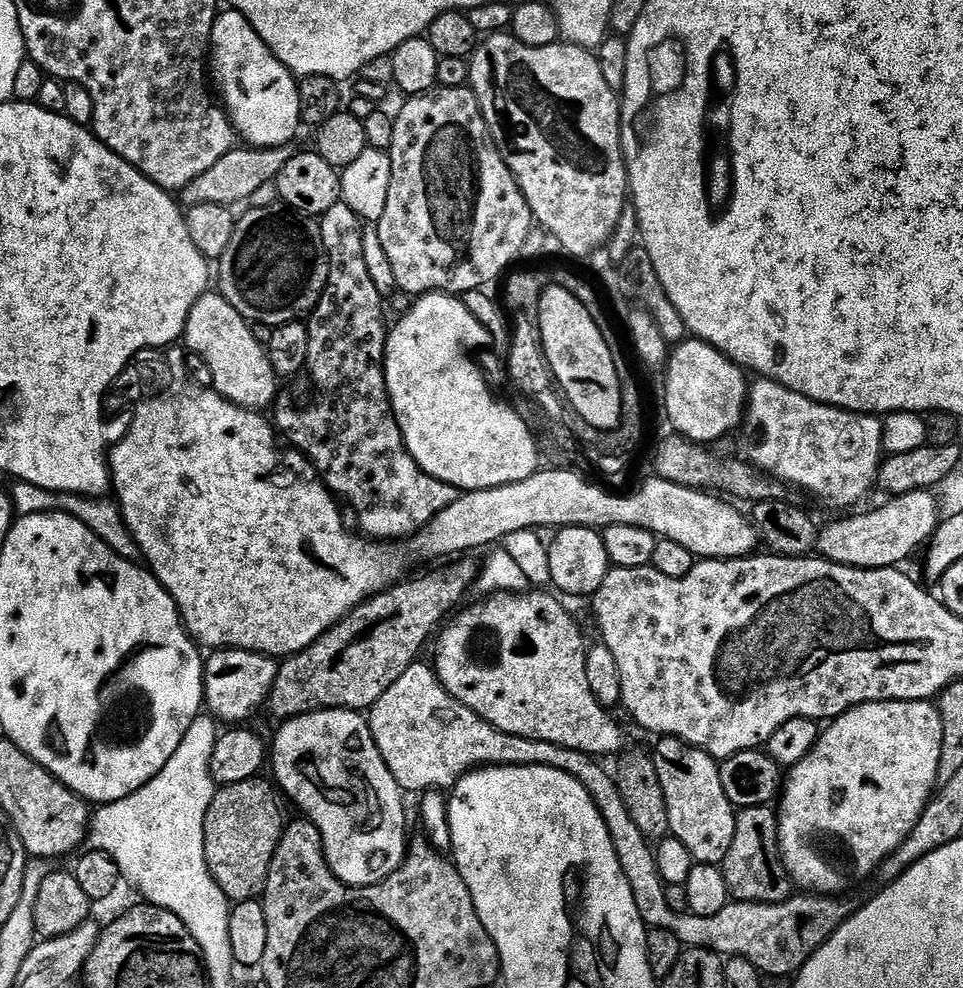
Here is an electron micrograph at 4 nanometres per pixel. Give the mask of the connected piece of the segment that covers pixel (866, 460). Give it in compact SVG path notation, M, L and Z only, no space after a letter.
M760 378L755 382L757 384L753 388L751 385L746 392L746 423L743 428L748 437L744 440L743 459L757 472L781 485L793 484L809 492L814 499L824 500L828 508L855 509L852 507L874 488L876 474L882 463L884 448L881 421L862 412L847 412L845 408L819 404L773 380Z

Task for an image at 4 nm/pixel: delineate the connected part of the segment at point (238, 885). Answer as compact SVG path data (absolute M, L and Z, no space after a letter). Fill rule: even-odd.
M251 778L221 787L209 804L207 801L202 812L202 834L204 830L202 864L232 902L247 901L252 887L253 892L257 887L258 873L266 857L278 843L276 816L268 805L268 788L258 779Z

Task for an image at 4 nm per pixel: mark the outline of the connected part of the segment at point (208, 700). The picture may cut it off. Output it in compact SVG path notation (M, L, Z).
M226 648L223 650L216 650L211 653L212 656L209 658L205 664L202 664L202 704L206 707L207 715L215 717L217 721L223 722L225 720L226 725L228 726L236 726L239 725L241 722L239 720L244 720L247 718L248 715L251 714L252 711L255 710L256 707L263 705L265 703L266 697L268 695L268 689L272 686L272 680L276 676L276 670L278 667L277 661L275 659L263 656L261 652L247 652L246 650L242 650L241 648Z

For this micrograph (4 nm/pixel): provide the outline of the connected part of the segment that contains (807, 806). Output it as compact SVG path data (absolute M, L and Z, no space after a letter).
M882 700L878 704L859 704L858 707L851 708L849 712L844 712L831 721L821 731L819 739L812 749L787 773L788 781L785 784L783 781L782 791L778 796L780 813L776 816L776 848L780 851L780 860L784 863L785 870L792 875L793 882L801 884L804 887L801 889L812 894L840 892L847 886L848 880L854 879L859 872L866 871L867 868L872 867L880 859L894 851L898 842L899 844L903 843L911 835L920 820L925 805L933 795L934 785L932 786L932 780L934 781L937 777L939 754L940 714L937 705L932 702L922 700Z

